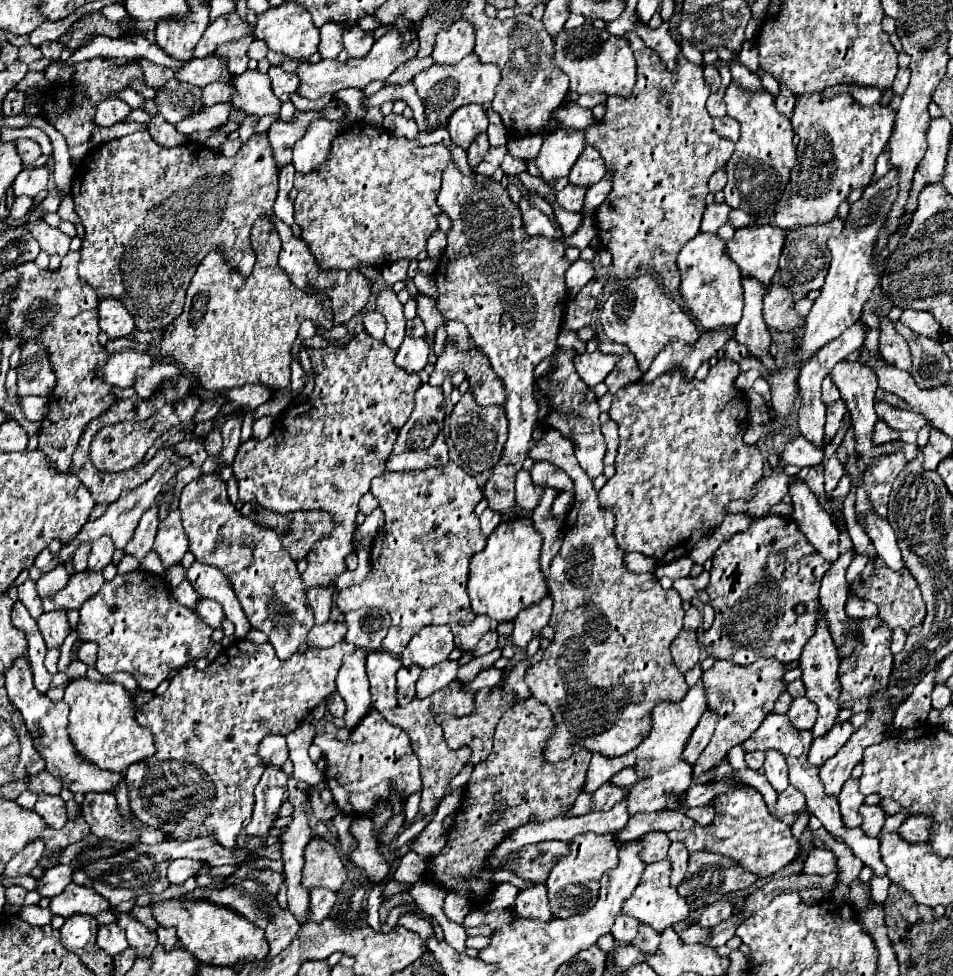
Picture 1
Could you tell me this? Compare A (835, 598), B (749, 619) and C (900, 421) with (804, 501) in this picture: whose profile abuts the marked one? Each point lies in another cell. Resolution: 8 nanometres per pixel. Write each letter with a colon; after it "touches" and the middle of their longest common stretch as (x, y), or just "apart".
A: touches (839, 549)
B: touches (808, 540)
C: apart

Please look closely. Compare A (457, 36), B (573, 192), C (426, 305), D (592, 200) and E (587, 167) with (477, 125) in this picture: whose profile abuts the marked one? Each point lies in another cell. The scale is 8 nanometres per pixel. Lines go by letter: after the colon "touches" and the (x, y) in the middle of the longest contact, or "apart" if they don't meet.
A: apart
B: apart
C: apart
D: apart
E: apart

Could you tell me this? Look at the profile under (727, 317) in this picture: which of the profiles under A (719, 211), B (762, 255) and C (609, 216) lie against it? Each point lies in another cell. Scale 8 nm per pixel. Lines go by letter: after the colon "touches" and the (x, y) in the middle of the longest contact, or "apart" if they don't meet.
A: touches (708, 232)
B: touches (732, 259)
C: touches (676, 259)

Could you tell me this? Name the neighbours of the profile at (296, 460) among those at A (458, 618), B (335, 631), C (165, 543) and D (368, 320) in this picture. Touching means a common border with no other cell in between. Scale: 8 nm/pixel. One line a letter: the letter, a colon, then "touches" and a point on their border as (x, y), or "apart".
A: touches (373, 478)
B: apart
C: apart
D: touches (371, 336)

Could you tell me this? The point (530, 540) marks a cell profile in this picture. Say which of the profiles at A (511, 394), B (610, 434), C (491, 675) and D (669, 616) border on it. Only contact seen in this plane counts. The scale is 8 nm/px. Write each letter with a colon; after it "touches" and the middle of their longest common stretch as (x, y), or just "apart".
A: touches (510, 520)
B: apart
C: apart
D: touches (546, 585)

